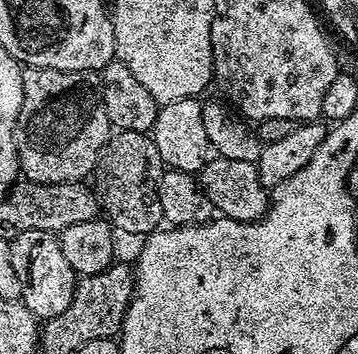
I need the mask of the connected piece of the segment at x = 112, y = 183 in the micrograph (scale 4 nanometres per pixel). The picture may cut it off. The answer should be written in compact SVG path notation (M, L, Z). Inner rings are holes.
M118 130L111 133L94 166L92 189L98 195L101 213L105 215L115 231L122 233L123 230L126 234L145 236L153 234L163 225L164 219L160 208L160 180L163 169L160 152L156 152L156 144L149 133L141 134L131 130Z

